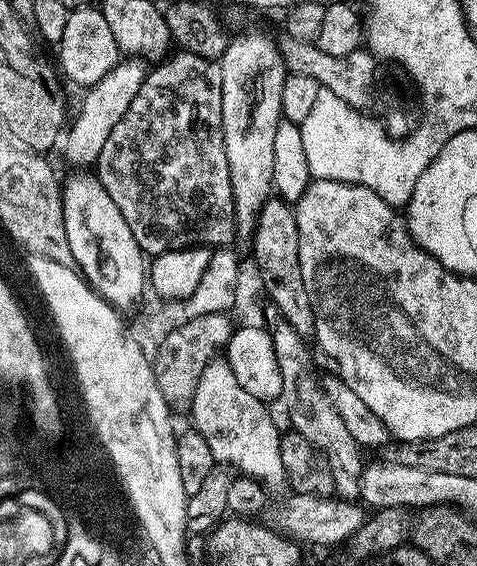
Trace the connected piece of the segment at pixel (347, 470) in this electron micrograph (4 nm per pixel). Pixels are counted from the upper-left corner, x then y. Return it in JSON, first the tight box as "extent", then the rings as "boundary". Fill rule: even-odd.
{"extent":[270,320,363,501],"boundary":[[[277,320],[270,323],[273,348],[277,352],[277,364],[281,368],[281,380],[283,381],[283,393],[281,402],[287,405],[287,418],[291,421],[290,429],[299,433],[312,444],[313,448],[325,456],[329,462],[332,491],[342,501],[356,501],[359,498],[360,482],[359,474],[363,467],[360,460],[361,447],[349,436],[348,429],[341,422],[340,416],[333,410],[333,406],[323,395],[316,375],[311,375],[312,363],[307,360],[307,346],[304,339],[295,342],[297,332],[290,335],[281,329]]]}

